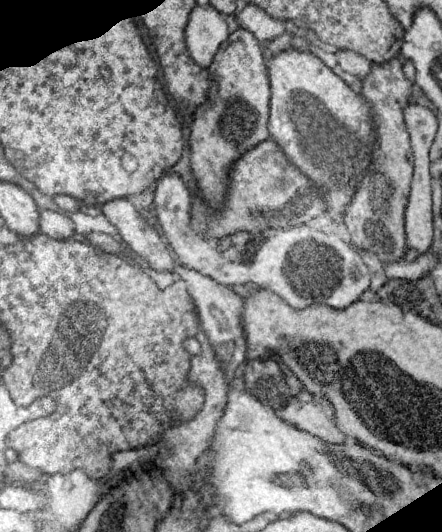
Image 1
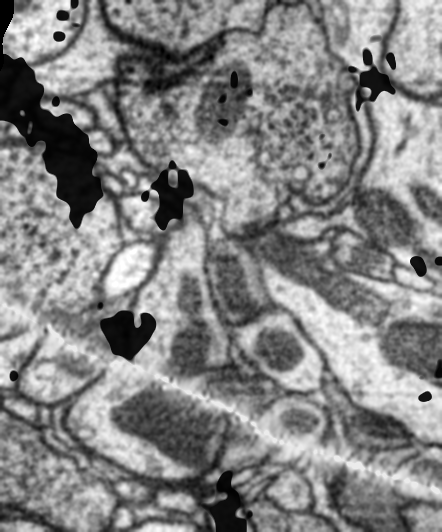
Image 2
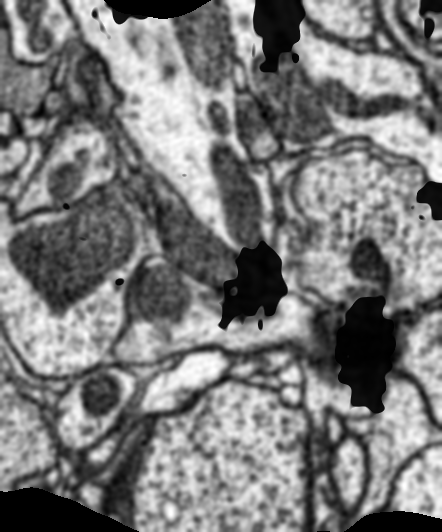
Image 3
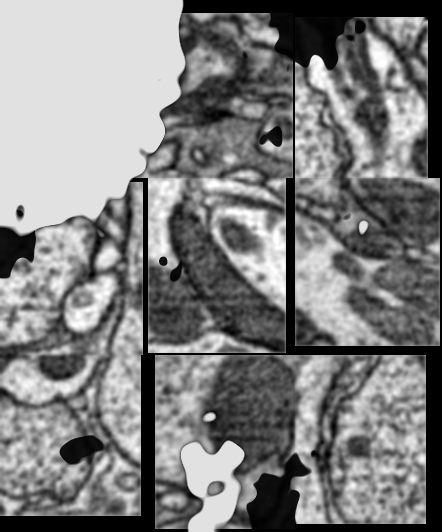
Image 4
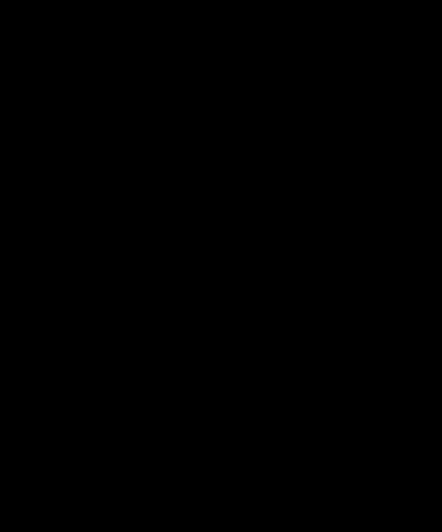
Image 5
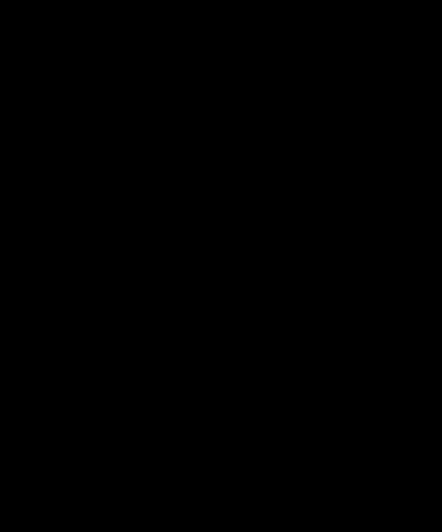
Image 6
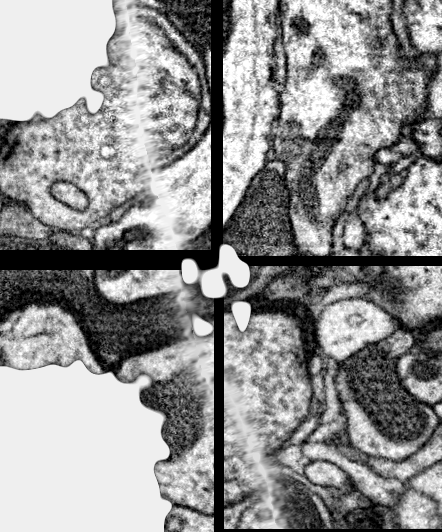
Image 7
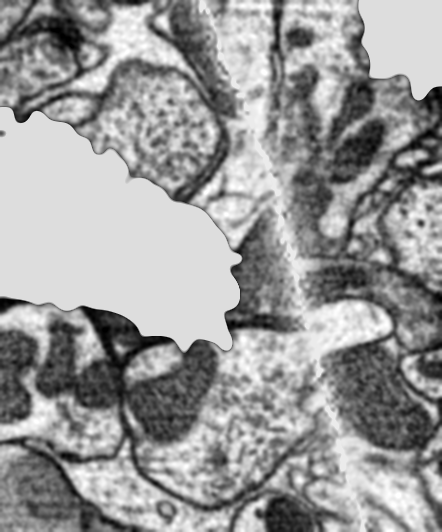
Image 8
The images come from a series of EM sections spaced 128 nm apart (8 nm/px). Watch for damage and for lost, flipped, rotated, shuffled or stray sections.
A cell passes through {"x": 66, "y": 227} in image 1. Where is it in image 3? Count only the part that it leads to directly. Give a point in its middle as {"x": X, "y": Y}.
{"x": 335, "y": 430}

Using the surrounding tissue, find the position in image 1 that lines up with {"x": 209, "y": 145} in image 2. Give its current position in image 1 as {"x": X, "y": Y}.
{"x": 104, "y": 311}

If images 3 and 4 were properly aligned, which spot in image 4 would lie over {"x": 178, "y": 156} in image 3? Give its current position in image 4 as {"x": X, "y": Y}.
{"x": 324, "y": 310}

